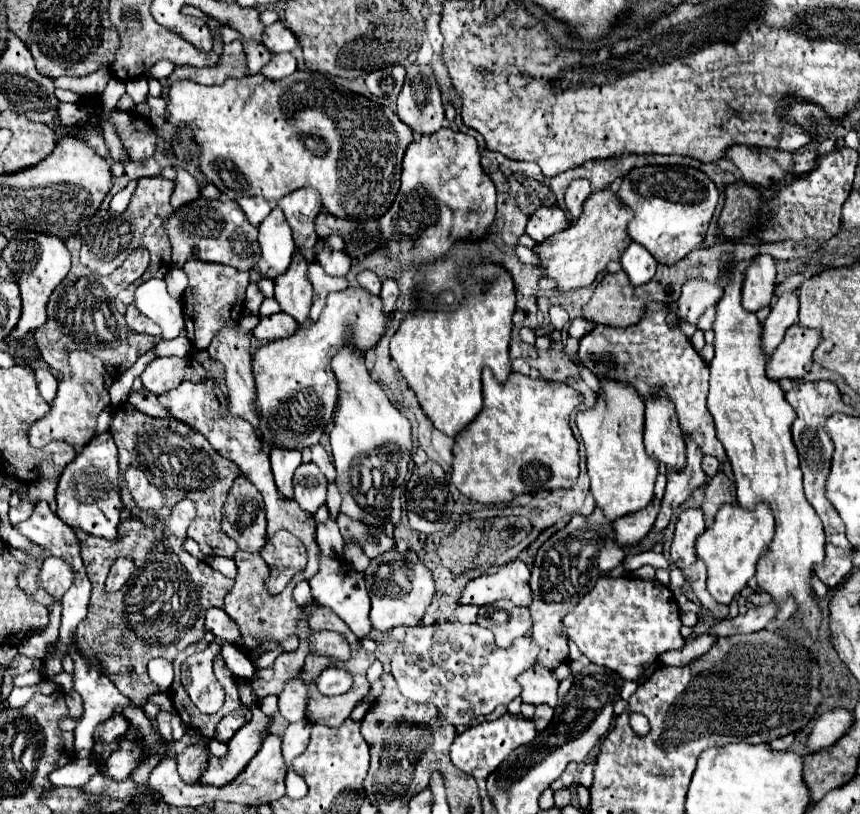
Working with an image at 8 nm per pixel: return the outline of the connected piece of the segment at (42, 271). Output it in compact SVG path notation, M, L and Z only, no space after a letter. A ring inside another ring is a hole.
M18 232L18 236L10 240L4 248L4 262L8 262L8 268L16 274L16 284L22 292L22 314L14 332L10 334L12 338L20 340L26 332L34 332L46 322L48 298L70 270L70 252L64 242L56 236L38 232Z

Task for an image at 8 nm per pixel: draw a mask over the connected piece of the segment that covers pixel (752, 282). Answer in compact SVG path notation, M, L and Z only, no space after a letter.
M760 254L752 260L746 270L746 280L742 288L742 304L750 312L758 312L770 306L776 286L776 262L768 254Z

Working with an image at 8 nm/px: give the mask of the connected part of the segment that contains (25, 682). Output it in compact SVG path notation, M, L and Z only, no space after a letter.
M33 669L23 675L17 676L13 680L14 686L31 686L40 682L42 672L39 669Z

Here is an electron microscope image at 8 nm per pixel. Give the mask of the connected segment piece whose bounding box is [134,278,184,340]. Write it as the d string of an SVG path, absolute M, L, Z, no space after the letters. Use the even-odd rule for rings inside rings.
M152 278L136 288L136 308L162 328L162 340L174 340L184 332L182 306L166 292L166 282Z

